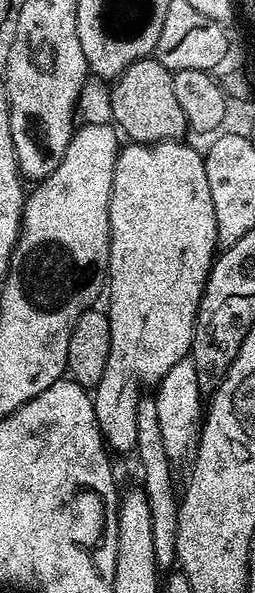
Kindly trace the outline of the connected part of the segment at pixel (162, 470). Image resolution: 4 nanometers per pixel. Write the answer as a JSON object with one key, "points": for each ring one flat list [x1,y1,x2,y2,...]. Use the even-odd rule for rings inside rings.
{"points":[[142,395,137,407,137,440,134,450,142,465,142,488,150,505,151,526,154,536,154,555,156,568,162,573,169,572,176,562,177,551,177,494,172,489,172,459,166,455,162,431,159,430,158,409,155,396]]}

